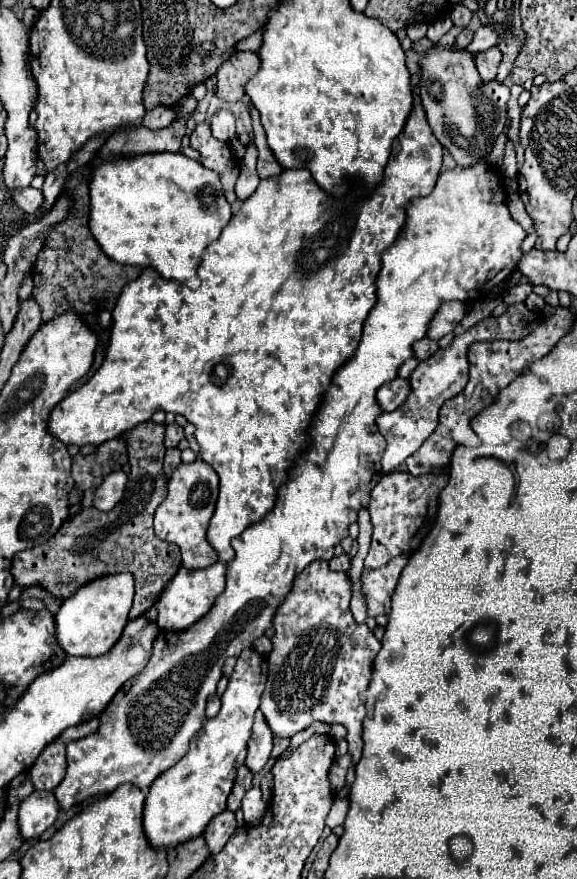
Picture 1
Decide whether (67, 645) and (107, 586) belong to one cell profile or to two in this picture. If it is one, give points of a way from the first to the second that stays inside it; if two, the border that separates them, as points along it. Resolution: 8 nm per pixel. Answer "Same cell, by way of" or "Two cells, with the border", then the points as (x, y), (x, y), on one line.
Same cell, by way of (73, 613)

